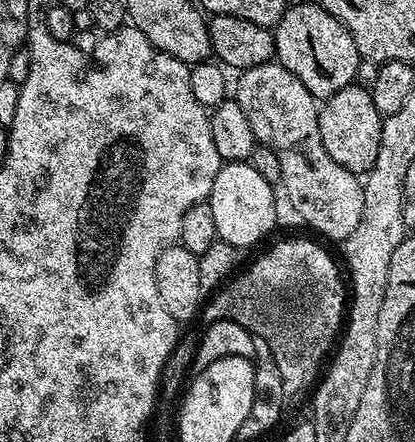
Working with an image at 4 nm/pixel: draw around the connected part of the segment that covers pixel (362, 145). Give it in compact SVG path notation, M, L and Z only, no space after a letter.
M355 83L336 91L336 95L325 98L318 110L318 126L320 139L324 139L324 151L340 163L340 167L348 167L348 171L365 175L376 163L376 151L380 151L380 131L382 130L382 114L376 111L372 103L370 90Z

